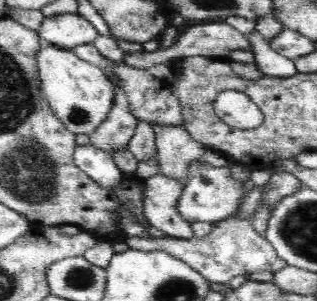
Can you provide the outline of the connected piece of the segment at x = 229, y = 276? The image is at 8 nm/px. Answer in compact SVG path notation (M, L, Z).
M229 217L221 220L213 226L213 233L208 238L190 240L175 239L172 237L154 237L143 239L142 237L125 237L124 242L130 249L137 251L166 251L190 265L197 273L201 274L208 282L218 285L229 285L234 277L268 271L276 274L287 267L283 259L266 240L266 235L260 236L254 230L251 221L239 220Z

